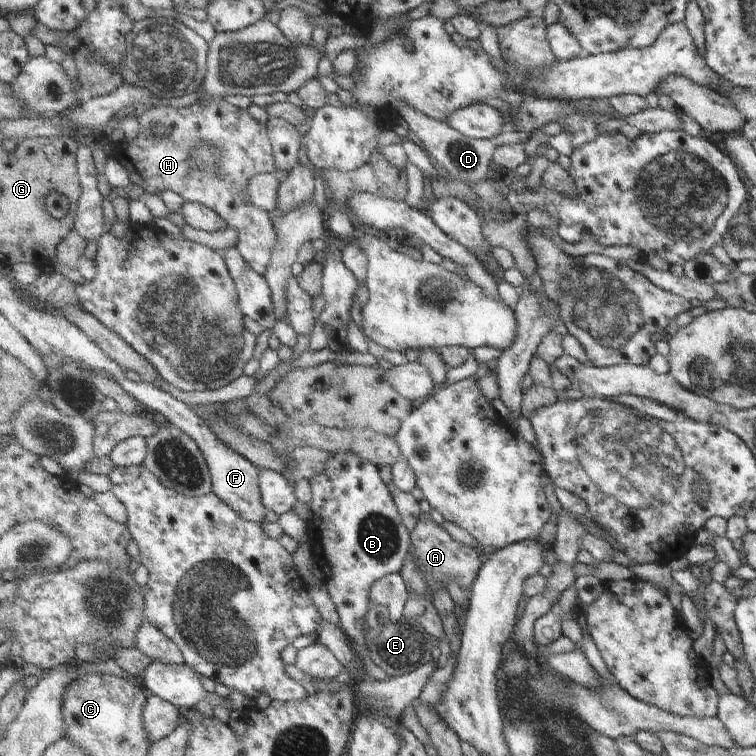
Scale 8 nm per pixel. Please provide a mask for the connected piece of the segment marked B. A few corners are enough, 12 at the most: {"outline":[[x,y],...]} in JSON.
{"outline":[[379,468],[311,478],[315,562],[361,660],[371,588],[411,548]]}

